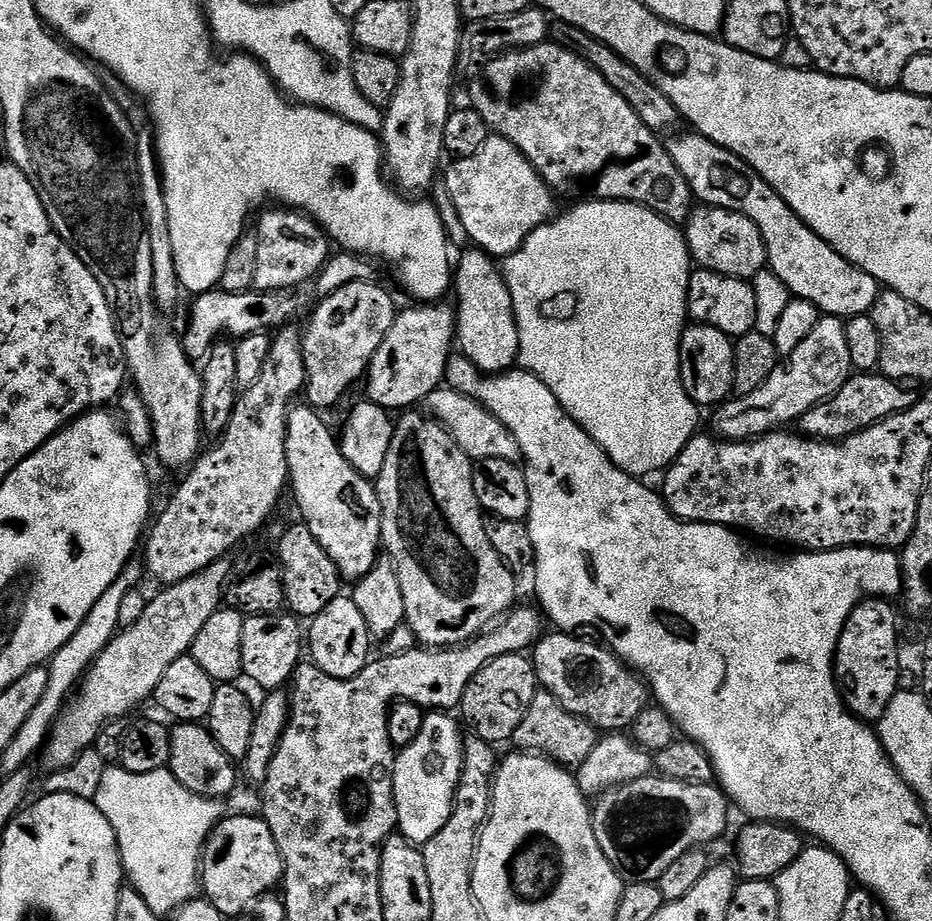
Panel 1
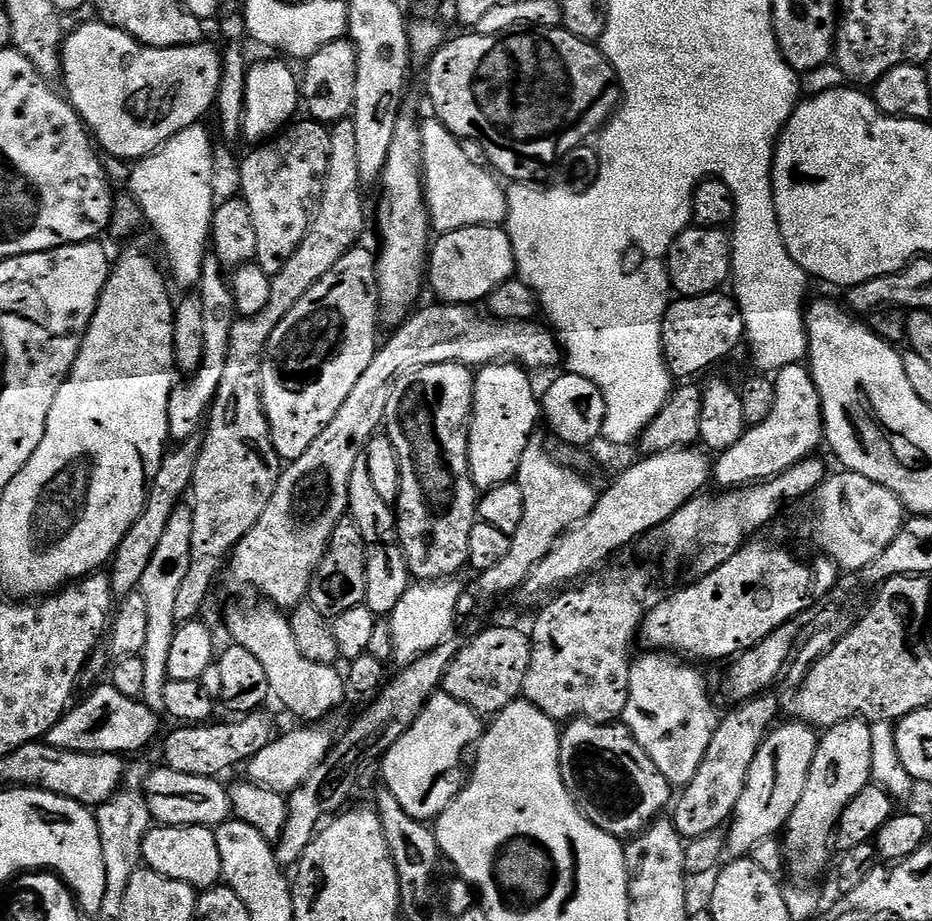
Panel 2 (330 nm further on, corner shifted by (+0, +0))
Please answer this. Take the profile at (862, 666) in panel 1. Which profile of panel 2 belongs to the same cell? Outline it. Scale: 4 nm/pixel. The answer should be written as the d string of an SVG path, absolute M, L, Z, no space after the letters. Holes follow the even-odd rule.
M859 718L855 720L844 720L841 724L835 724L832 728L827 729L819 737L816 753L814 754L814 762L810 766L810 774L806 778L806 790L802 790L802 798L798 798L798 806L794 806L794 810L790 814L790 818L786 821L782 829L782 860L786 865L786 872L789 872L792 876L797 876L797 881L808 882L804 880L814 880L818 876L822 875L828 868L828 863L833 863L834 856L832 858L832 844L834 848L834 837L838 832L838 825L840 823L840 816L844 813L846 805L857 796L862 789L867 786L872 780L872 724L869 721L861 720Z

